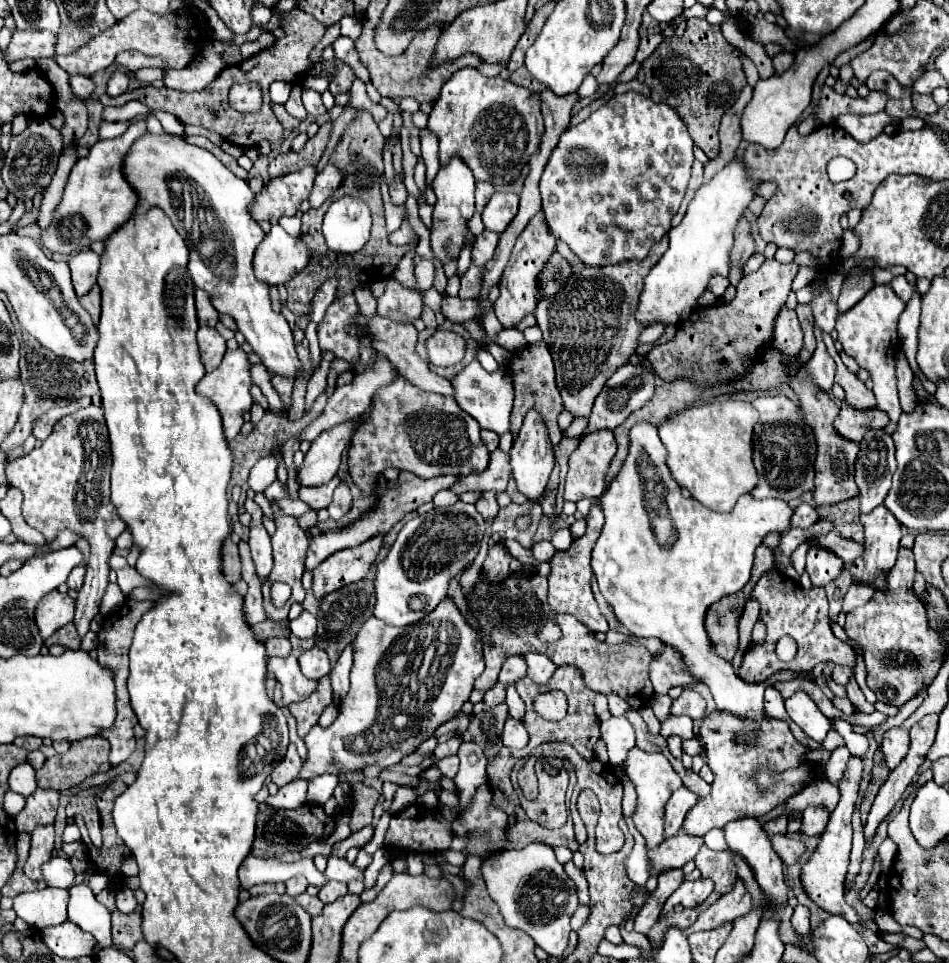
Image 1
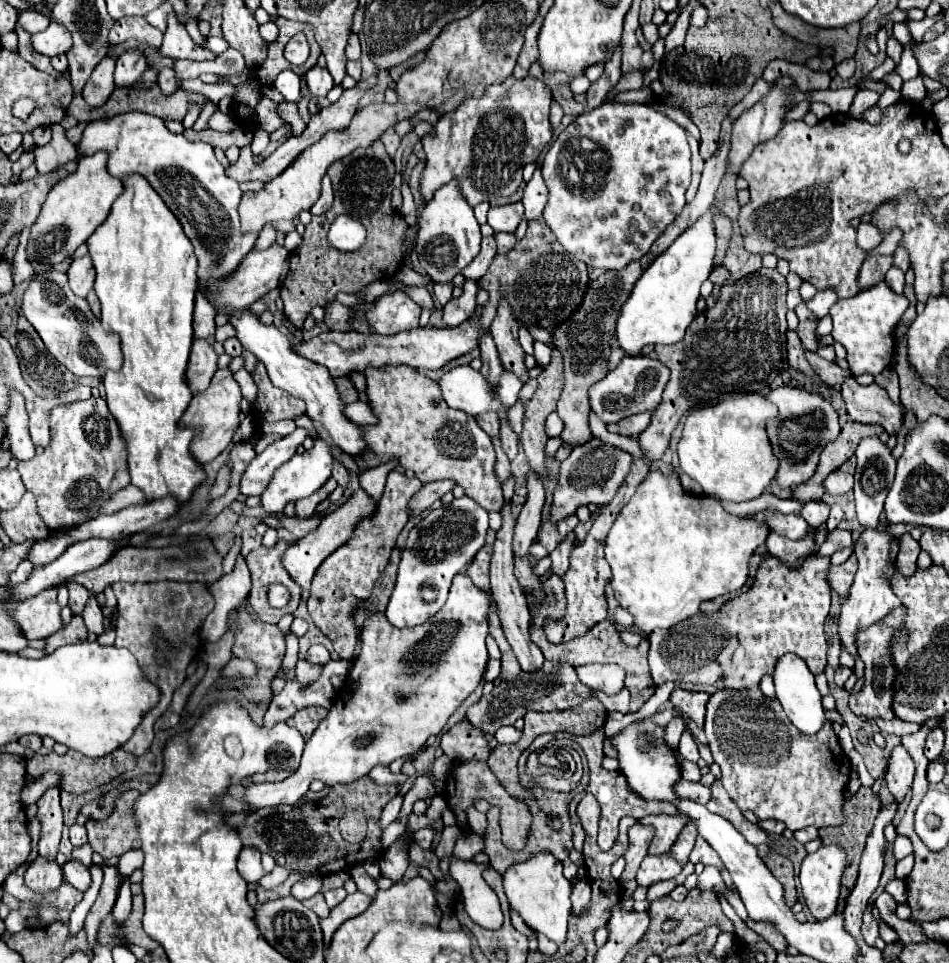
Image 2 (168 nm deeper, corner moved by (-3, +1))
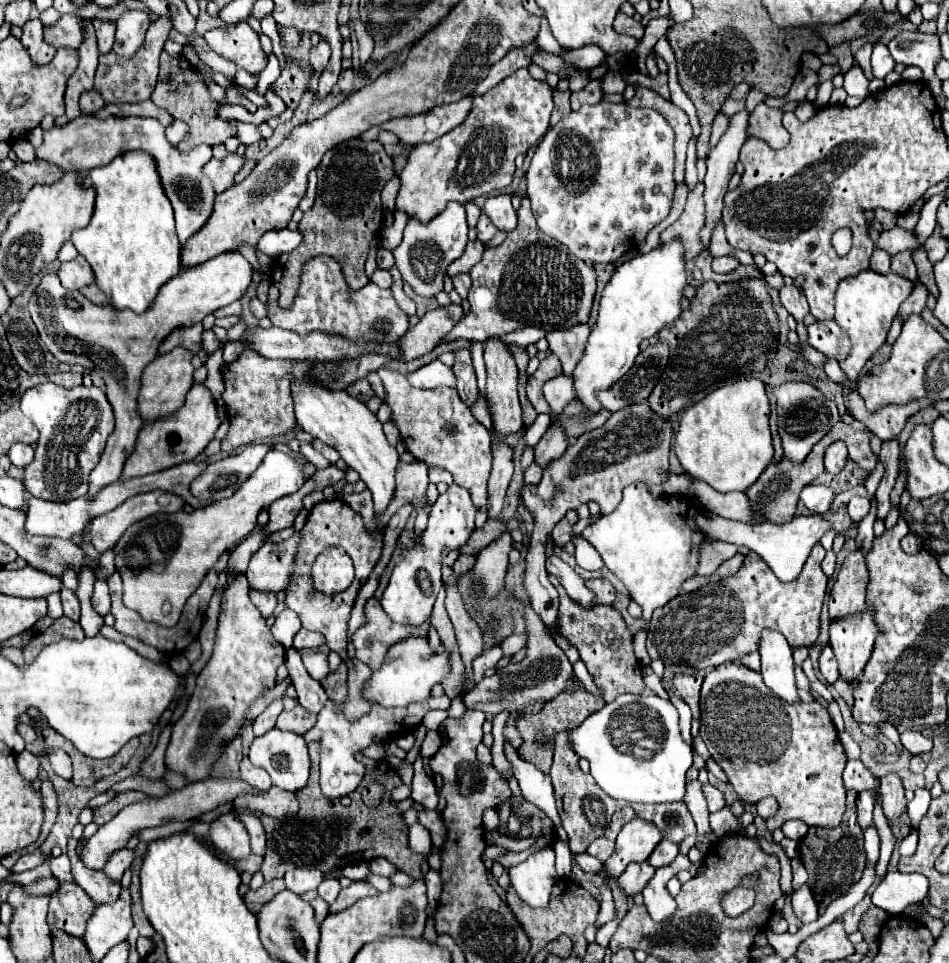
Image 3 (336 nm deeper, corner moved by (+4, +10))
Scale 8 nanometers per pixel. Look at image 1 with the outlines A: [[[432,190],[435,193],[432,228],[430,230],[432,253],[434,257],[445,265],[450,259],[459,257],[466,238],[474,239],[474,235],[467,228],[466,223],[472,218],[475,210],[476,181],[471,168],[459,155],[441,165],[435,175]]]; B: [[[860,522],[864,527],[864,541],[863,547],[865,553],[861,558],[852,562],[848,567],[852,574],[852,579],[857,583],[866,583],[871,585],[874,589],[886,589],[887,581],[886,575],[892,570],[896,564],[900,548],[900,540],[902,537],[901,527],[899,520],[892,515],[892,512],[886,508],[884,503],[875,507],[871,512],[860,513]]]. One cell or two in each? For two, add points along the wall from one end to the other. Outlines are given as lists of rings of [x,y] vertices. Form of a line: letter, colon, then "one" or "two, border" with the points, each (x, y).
A: one
B: one

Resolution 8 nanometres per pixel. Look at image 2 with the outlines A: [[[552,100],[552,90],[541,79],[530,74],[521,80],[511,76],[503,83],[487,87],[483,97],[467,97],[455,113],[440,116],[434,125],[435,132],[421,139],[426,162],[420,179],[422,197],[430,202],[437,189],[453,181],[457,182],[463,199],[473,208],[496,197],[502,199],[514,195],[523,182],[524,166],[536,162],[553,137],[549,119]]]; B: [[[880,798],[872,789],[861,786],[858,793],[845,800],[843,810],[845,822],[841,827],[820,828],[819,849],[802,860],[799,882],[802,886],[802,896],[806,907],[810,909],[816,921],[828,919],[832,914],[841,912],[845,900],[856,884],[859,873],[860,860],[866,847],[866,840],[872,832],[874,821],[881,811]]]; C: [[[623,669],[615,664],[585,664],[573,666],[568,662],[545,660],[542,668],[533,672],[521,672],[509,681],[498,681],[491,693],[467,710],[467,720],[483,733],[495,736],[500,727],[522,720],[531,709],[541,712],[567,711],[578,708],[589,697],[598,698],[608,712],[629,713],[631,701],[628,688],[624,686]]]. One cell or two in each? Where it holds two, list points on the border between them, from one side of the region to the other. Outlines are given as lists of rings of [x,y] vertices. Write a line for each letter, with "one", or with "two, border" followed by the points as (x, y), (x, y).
A: one
B: two, border (821, 845), (834, 843), (845, 853), (845, 867), (841, 873), (836, 903), (837, 911)
C: two, border (575, 666), (576, 676), (590, 687), (607, 693), (615, 693), (625, 686)

